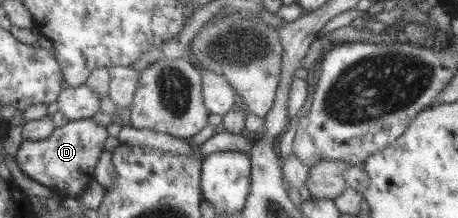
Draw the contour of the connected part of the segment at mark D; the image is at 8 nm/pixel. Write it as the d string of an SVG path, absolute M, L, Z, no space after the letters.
M92 118L69 121L44 139L24 140L16 154L20 170L34 181L46 186L57 196L79 200L86 187L94 181L94 171L107 141L111 140L107 127Z

